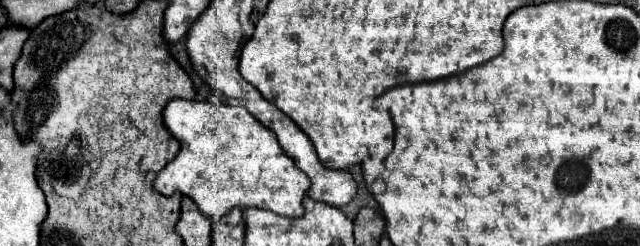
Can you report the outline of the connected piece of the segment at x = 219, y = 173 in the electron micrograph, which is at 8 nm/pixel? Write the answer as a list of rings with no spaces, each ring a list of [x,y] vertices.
[[[174,98],[164,108],[164,124],[170,130],[170,134],[180,142],[180,152],[154,178],[154,188],[160,194],[172,196],[174,192],[180,192],[192,198],[200,208],[200,212],[206,214],[212,222],[218,222],[218,218],[226,216],[234,206],[238,208],[256,206],[256,208],[272,210],[286,218],[302,216],[302,200],[310,188],[308,176],[296,168],[292,158],[288,158],[278,146],[274,134],[266,130],[262,124],[258,124],[244,106]]]

